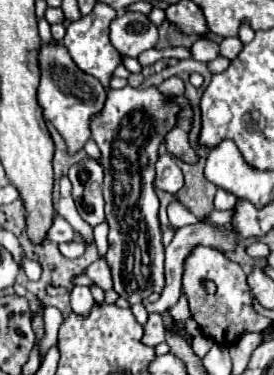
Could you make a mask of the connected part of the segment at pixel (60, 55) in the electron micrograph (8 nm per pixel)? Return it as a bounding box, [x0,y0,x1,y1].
[37,43,105,155]

